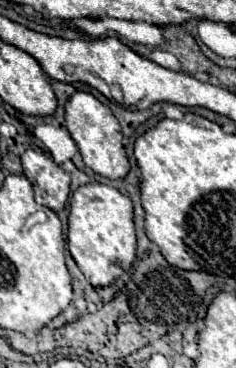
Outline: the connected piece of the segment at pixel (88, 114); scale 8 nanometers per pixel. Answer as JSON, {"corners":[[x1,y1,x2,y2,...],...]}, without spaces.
{"corners":[[76,91,68,97,68,101,64,105,64,119,66,119,66,129,70,131,76,147,80,149,82,159,88,169,92,169,94,173,108,177,108,179,126,177,130,165,128,165,124,145,122,145,120,123,104,103,100,103,88,91]]}

